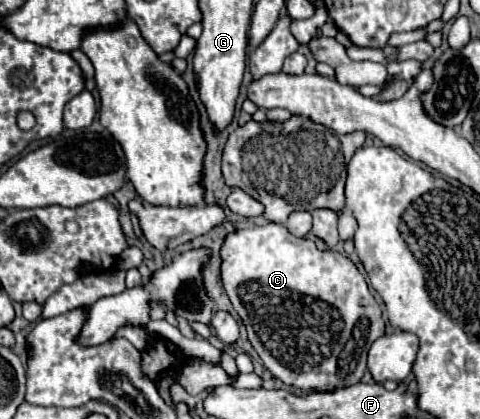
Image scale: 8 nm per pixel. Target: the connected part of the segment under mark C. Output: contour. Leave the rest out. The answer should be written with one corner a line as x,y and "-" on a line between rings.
271,222
227,234
219,256
223,288
247,328
249,342
273,378
305,394
353,386
363,378
369,346
385,334
385,324
361,272
345,254
317,250
309,238
297,238
285,226

